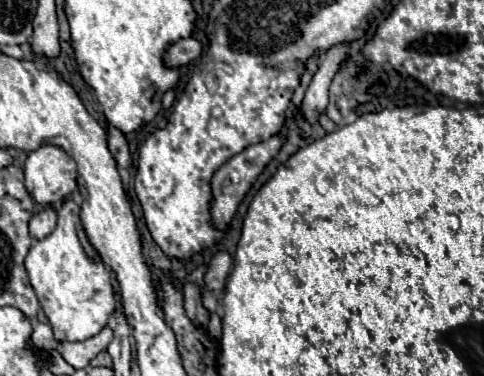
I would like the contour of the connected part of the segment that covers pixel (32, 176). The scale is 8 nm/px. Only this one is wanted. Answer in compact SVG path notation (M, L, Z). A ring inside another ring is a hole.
M40 146L24 162L24 186L40 206L56 206L76 190L76 164L62 148Z

